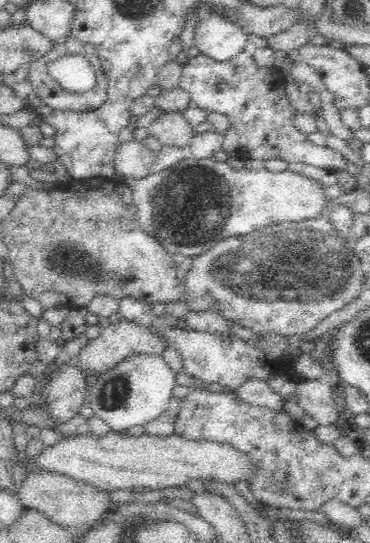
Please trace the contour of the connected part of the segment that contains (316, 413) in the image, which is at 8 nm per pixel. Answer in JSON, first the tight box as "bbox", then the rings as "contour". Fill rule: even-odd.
{"bbox":[294,379,339,425],"contour":[[[302,379],[302,382],[296,383],[294,395],[305,415],[313,418],[318,425],[339,424],[336,390],[322,379]]]}

